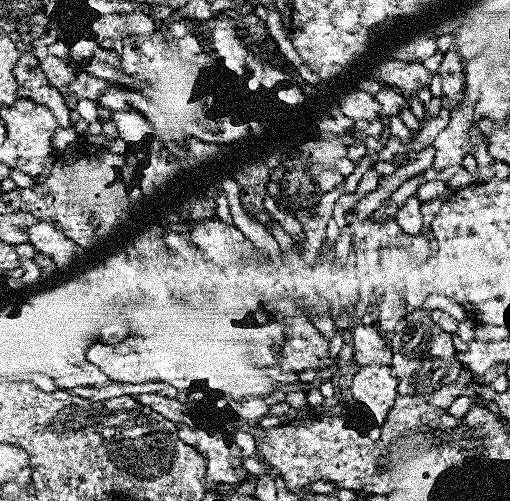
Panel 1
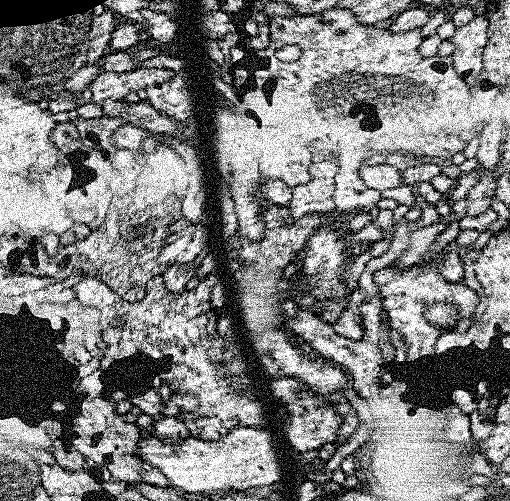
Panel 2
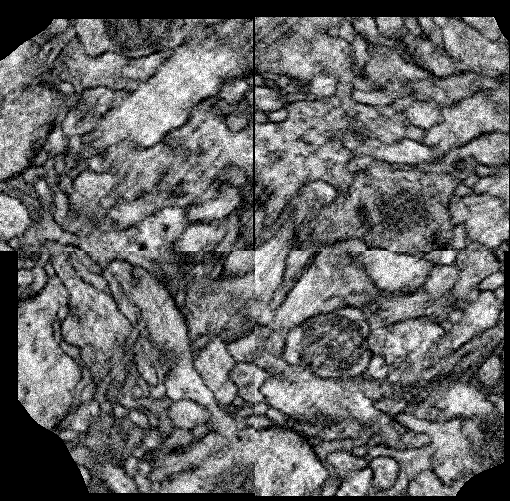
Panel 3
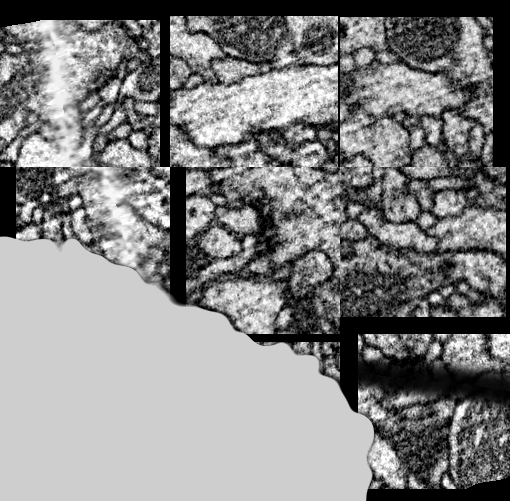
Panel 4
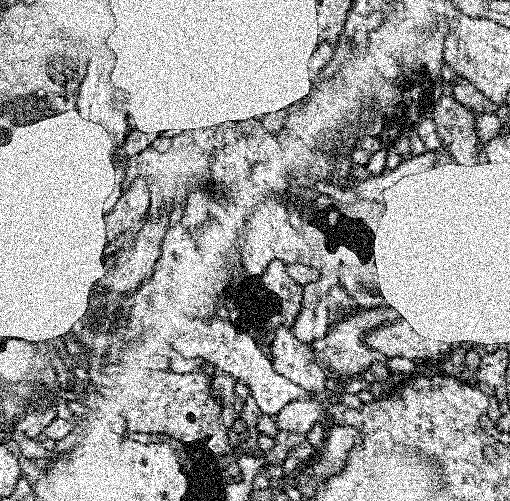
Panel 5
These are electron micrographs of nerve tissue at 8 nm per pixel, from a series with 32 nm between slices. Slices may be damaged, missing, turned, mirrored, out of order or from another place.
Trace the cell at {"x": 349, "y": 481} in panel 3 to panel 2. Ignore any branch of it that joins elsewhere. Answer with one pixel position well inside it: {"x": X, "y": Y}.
{"x": 216, "y": 26}

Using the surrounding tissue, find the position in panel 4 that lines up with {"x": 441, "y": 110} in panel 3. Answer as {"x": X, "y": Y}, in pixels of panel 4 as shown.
{"x": 464, "y": 206}

